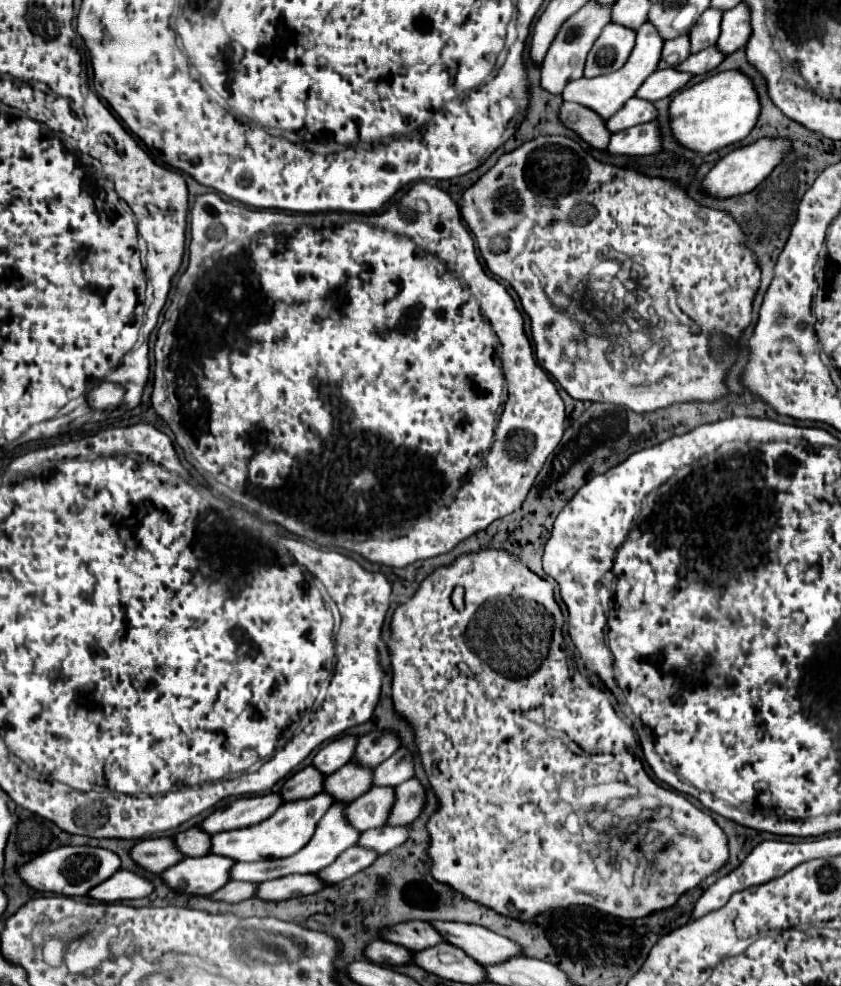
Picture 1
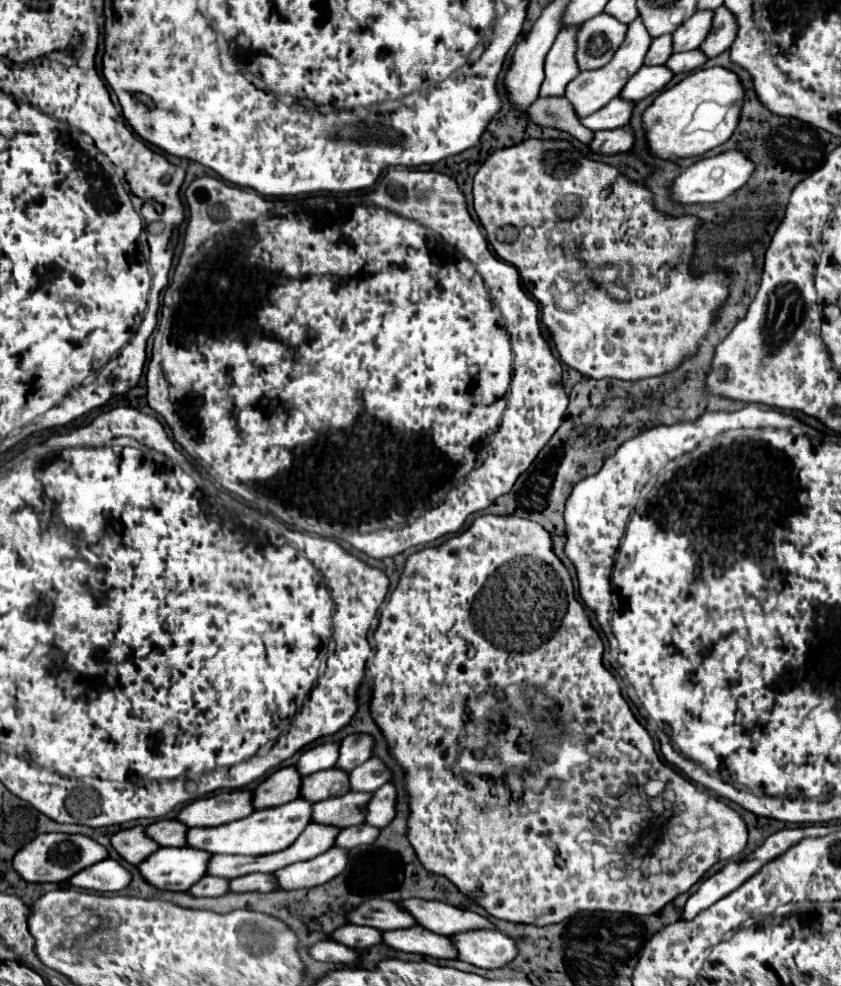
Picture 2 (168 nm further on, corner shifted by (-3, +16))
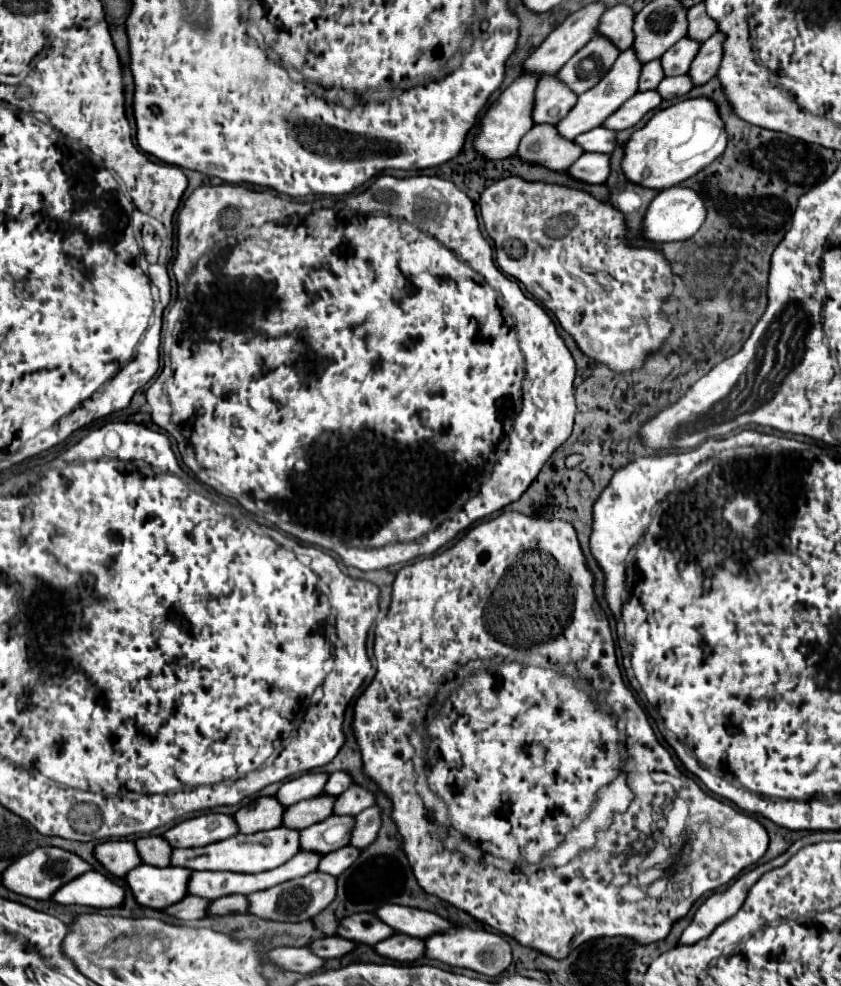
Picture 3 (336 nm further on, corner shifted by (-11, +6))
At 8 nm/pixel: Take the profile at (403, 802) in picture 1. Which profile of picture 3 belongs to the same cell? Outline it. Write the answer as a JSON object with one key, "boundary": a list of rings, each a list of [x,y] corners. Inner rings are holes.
{"boundary":[[[372,806],[368,810],[362,810],[354,820],[356,820],[356,824],[352,828],[350,846],[356,846],[358,850],[362,850],[364,846],[374,842],[378,830],[380,830],[380,808]]]}

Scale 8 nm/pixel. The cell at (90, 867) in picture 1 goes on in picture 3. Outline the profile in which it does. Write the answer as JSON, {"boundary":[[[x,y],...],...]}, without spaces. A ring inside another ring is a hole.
{"boundary":[[[46,846],[46,848],[36,848],[28,854],[24,854],[12,866],[8,866],[8,870],[4,870],[4,874],[2,874],[2,882],[14,894],[34,898],[34,900],[48,900],[60,886],[64,886],[66,882],[74,880],[76,876],[80,876],[88,870],[90,870],[90,864],[86,864],[76,854],[66,852],[62,848]]]}

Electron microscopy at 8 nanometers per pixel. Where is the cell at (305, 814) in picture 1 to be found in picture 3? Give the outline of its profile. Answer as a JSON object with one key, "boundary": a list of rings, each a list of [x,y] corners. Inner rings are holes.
{"boundary":[[[284,826],[256,832],[256,834],[236,834],[224,842],[214,842],[202,848],[176,848],[172,850],[170,866],[184,866],[188,870],[222,870],[222,872],[240,872],[240,874],[256,874],[282,866],[300,850],[300,834],[296,830],[288,830]]]}

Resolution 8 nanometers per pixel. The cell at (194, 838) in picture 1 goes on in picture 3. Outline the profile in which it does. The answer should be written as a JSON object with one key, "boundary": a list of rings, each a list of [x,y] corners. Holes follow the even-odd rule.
{"boundary":[[[148,836],[148,838],[138,838],[136,842],[136,850],[140,854],[142,864],[148,866],[170,866],[170,854],[172,848],[164,838],[156,838],[156,836]]]}

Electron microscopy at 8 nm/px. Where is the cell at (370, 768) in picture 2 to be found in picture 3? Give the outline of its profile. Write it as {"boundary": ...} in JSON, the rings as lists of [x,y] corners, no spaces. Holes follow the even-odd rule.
{"boundary":[[[352,784],[344,794],[340,794],[334,802],[332,814],[336,816],[356,816],[358,812],[374,806],[374,794],[366,788]]]}

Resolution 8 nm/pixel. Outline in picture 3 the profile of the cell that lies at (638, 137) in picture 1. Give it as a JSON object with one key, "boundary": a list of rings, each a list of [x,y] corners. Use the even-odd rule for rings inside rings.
{"boundary":[[[582,154],[566,174],[584,184],[602,184],[610,174],[608,154]]]}

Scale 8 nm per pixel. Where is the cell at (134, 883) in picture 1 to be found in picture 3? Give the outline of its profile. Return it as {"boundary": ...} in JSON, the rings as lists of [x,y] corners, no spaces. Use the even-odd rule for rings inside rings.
{"boundary":[[[88,870],[52,896],[58,904],[78,904],[90,908],[114,908],[124,900],[124,890],[100,872]]]}

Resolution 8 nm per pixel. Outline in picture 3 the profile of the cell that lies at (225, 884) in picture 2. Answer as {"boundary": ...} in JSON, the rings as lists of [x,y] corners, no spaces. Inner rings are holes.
{"boundary":[[[186,896],[182,902],[164,908],[164,912],[172,918],[188,922],[188,920],[196,920],[196,918],[206,916],[208,904],[210,904],[208,900],[202,900],[202,898],[196,898],[196,896]]]}

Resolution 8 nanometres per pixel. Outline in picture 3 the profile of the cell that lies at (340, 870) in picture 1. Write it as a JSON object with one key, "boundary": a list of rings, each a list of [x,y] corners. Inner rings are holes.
{"boundary":[[[322,872],[306,874],[304,878],[294,878],[282,882],[280,886],[272,886],[268,890],[260,890],[256,894],[248,894],[248,914],[256,918],[268,918],[274,922],[304,922],[314,918],[320,910],[324,910],[336,896],[336,878]]]}

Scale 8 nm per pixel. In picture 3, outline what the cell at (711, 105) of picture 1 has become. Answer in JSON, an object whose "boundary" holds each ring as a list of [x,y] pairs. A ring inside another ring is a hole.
{"boundary":[[[682,100],[664,110],[658,110],[644,128],[630,136],[624,146],[624,158],[620,164],[622,174],[632,184],[660,192],[678,186],[680,182],[698,174],[704,166],[712,164],[724,152],[726,142],[726,130],[712,100]]]}

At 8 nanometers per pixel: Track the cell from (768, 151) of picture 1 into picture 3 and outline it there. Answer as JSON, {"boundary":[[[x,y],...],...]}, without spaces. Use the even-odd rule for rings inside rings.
{"boundary":[[[672,186],[668,190],[658,192],[656,198],[650,202],[650,206],[644,214],[644,220],[642,220],[642,238],[648,242],[654,242],[654,244],[688,240],[702,226],[704,218],[706,218],[706,210],[704,210],[702,196],[690,188]]]}

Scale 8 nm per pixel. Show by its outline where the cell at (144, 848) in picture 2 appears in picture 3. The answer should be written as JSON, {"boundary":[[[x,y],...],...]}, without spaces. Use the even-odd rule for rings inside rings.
{"boundary":[[[102,842],[94,848],[94,858],[114,876],[124,878],[132,868],[140,866],[140,856],[136,854],[134,842]]]}

